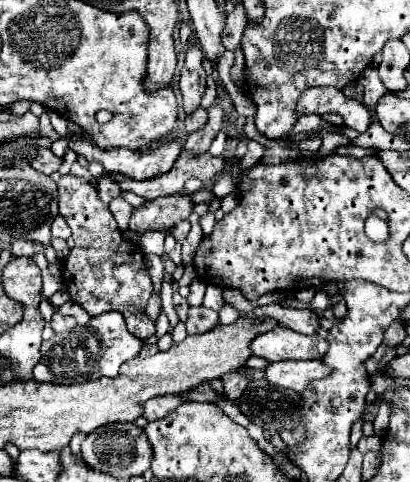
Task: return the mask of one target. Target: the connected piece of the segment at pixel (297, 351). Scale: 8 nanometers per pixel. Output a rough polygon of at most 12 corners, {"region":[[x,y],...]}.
{"region":[[277,326],[251,342],[269,362],[323,358],[329,342]]}

